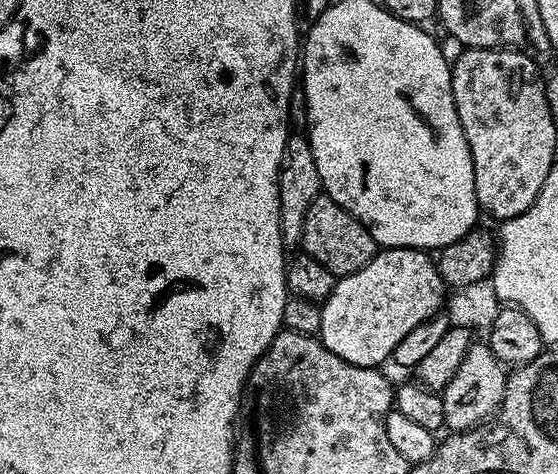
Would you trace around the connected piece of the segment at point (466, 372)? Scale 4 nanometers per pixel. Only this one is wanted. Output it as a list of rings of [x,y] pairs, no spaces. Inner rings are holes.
[[[471,342],[464,361],[460,361],[460,369],[456,369],[456,375],[440,393],[446,427],[451,432],[468,431],[487,422],[502,403],[506,392],[507,374],[507,368],[494,356],[489,342]]]

